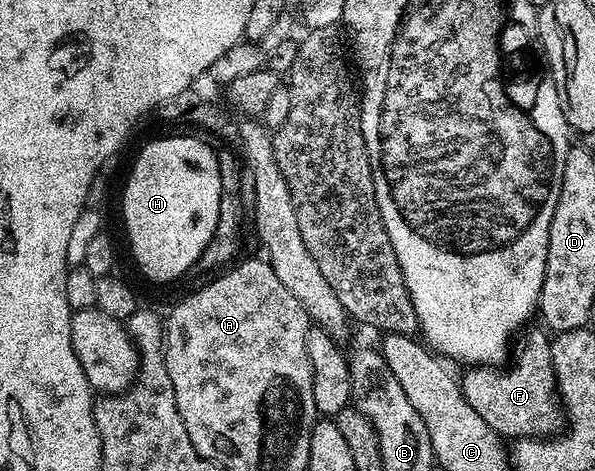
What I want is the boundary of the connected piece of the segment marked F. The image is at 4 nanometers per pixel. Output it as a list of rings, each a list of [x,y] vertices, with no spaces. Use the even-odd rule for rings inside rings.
[[[540,326],[531,328],[519,337],[514,359],[507,366],[472,366],[465,371],[468,372],[465,376],[459,377],[460,388],[470,406],[474,406],[482,420],[502,438],[552,438],[566,424],[556,391],[549,333]]]

